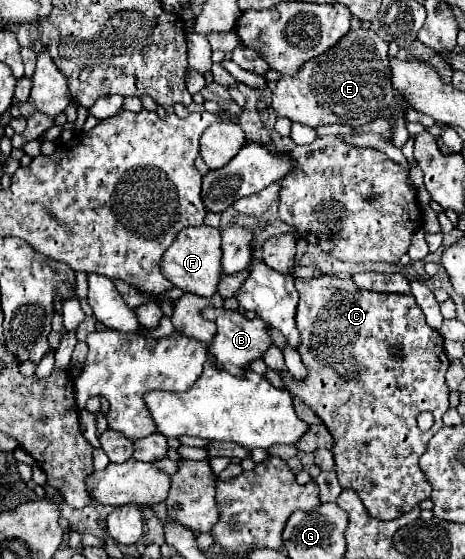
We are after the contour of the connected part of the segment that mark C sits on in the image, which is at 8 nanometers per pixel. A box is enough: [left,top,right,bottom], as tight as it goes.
[281,275,449,519]

